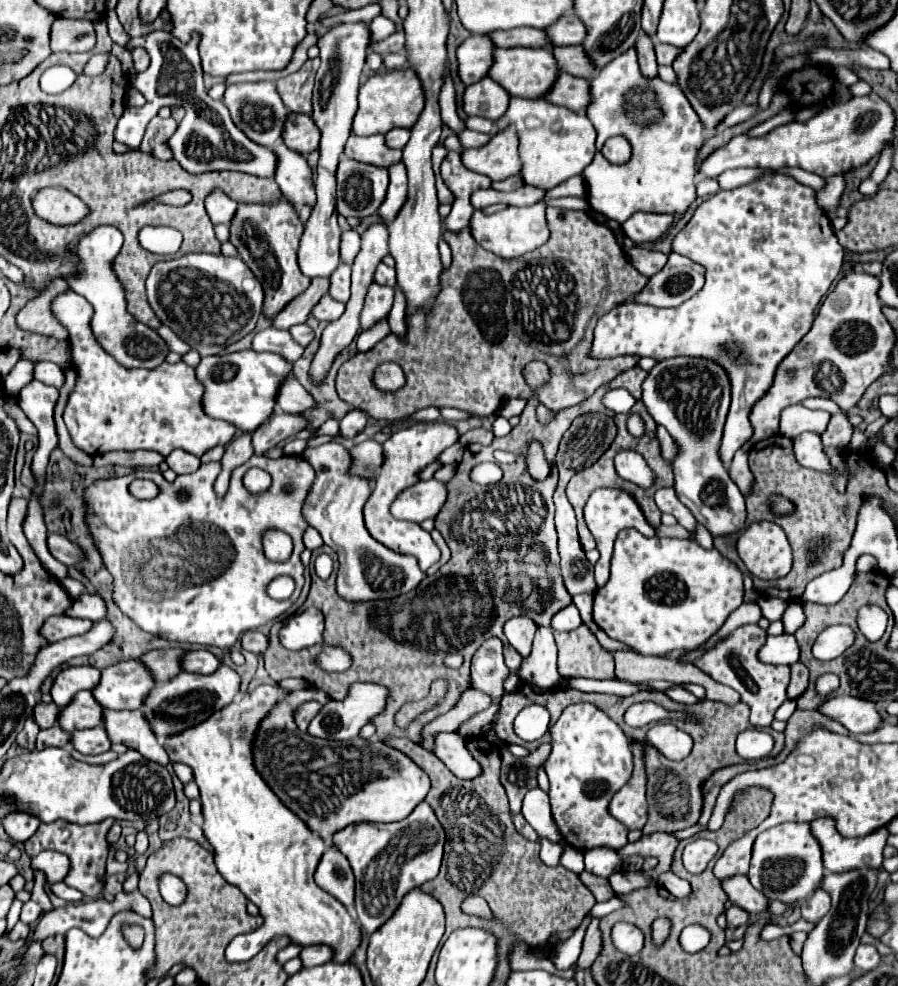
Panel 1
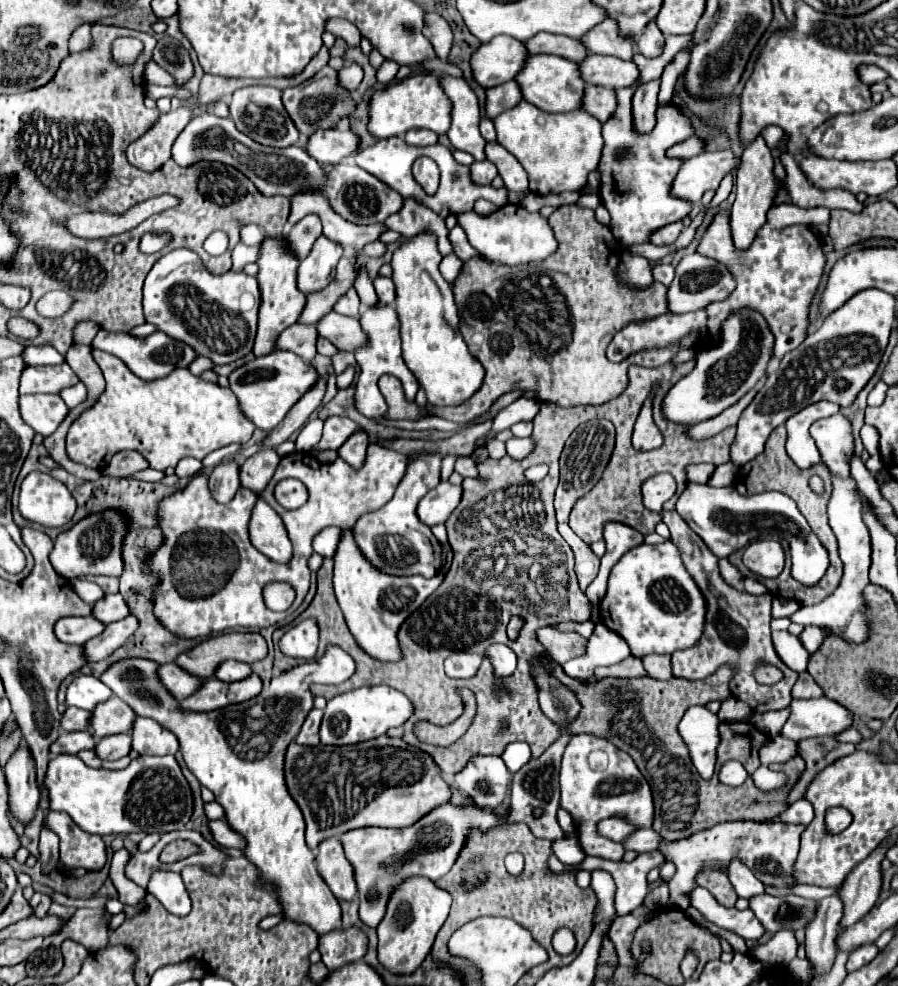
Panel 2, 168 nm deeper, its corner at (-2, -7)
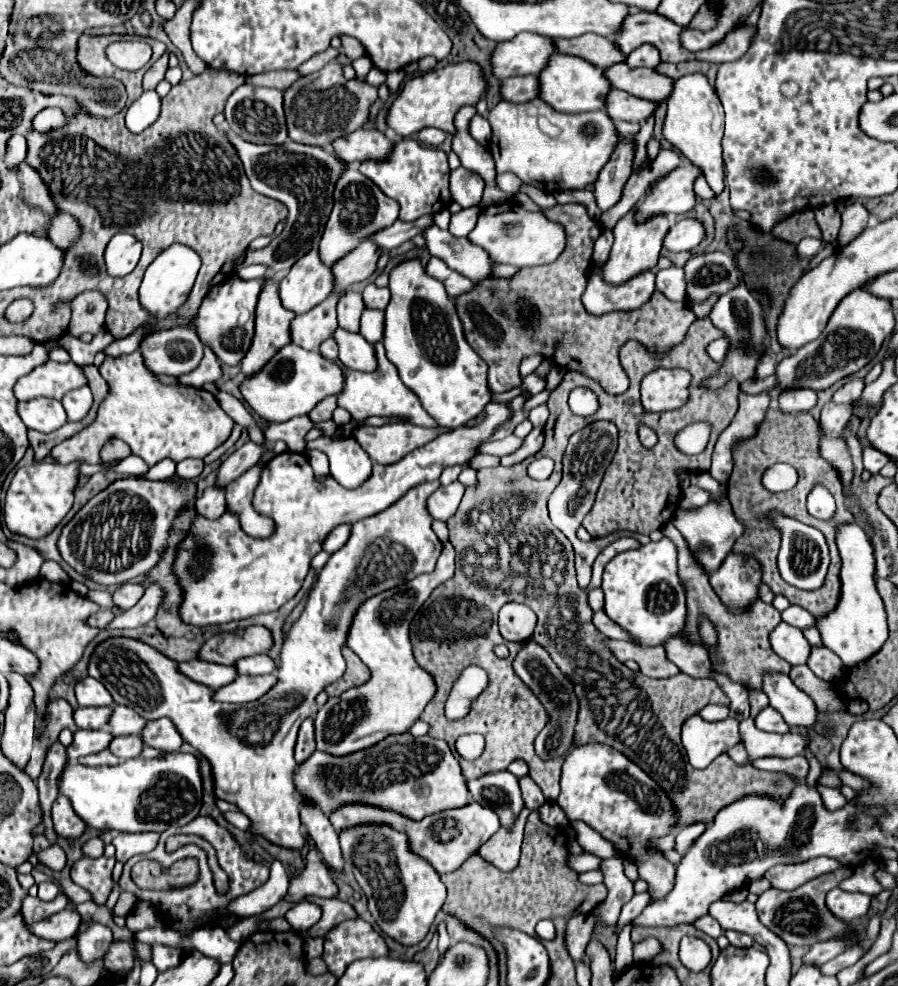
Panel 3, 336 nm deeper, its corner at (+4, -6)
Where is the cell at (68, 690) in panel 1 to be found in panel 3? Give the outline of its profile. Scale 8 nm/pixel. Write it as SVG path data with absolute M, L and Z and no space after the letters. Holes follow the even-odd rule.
M86 677L76 683L74 687L76 699L80 707L90 707L90 705L102 705L102 703L114 703L112 695L106 691L106 687L100 685L100 681Z

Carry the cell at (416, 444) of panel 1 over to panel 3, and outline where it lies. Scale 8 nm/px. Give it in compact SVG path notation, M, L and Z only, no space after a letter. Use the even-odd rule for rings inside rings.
M438 481L420 483L388 511L356 521L348 543L330 555L310 591L308 605L286 635L278 681L272 691L244 705L214 703L212 689L190 681L178 673L176 663L146 643L112 637L96 647L90 657L90 677L98 679L112 695L114 703L132 707L144 719L172 719L186 743L208 759L214 777L214 793L236 805L250 821L250 833L264 837L284 849L302 851L300 801L294 795L294 743L300 723L316 713L316 695L344 675L346 661L340 647L356 607L390 587L412 581L420 573L430 573L442 551L442 543L432 531L432 517L426 511L426 497L440 487Z

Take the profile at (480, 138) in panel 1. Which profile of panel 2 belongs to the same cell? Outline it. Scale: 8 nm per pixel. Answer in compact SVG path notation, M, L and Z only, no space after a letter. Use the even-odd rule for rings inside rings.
M488 142L486 156L490 162L496 164L498 174L504 178L504 184L508 190L512 190L520 196L530 192L526 170L520 166L520 162L510 152L506 152L506 148L502 148L498 142Z

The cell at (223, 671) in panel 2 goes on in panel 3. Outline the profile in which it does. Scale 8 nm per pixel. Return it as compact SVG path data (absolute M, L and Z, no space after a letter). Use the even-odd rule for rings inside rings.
M254 655L236 661L236 675L266 675L276 669L274 661L268 655Z

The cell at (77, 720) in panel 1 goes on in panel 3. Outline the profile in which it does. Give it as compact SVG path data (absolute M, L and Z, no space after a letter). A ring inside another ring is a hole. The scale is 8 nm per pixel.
M112 705L112 715L108 719L108 727L110 733L116 735L132 735L132 733L140 733L142 727L146 725L146 721L132 711L130 707L124 705Z

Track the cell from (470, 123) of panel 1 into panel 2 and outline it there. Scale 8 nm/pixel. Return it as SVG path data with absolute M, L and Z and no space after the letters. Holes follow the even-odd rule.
M482 118L480 120L480 134L486 142L494 142L496 140L496 130L494 130L494 122L490 118Z

